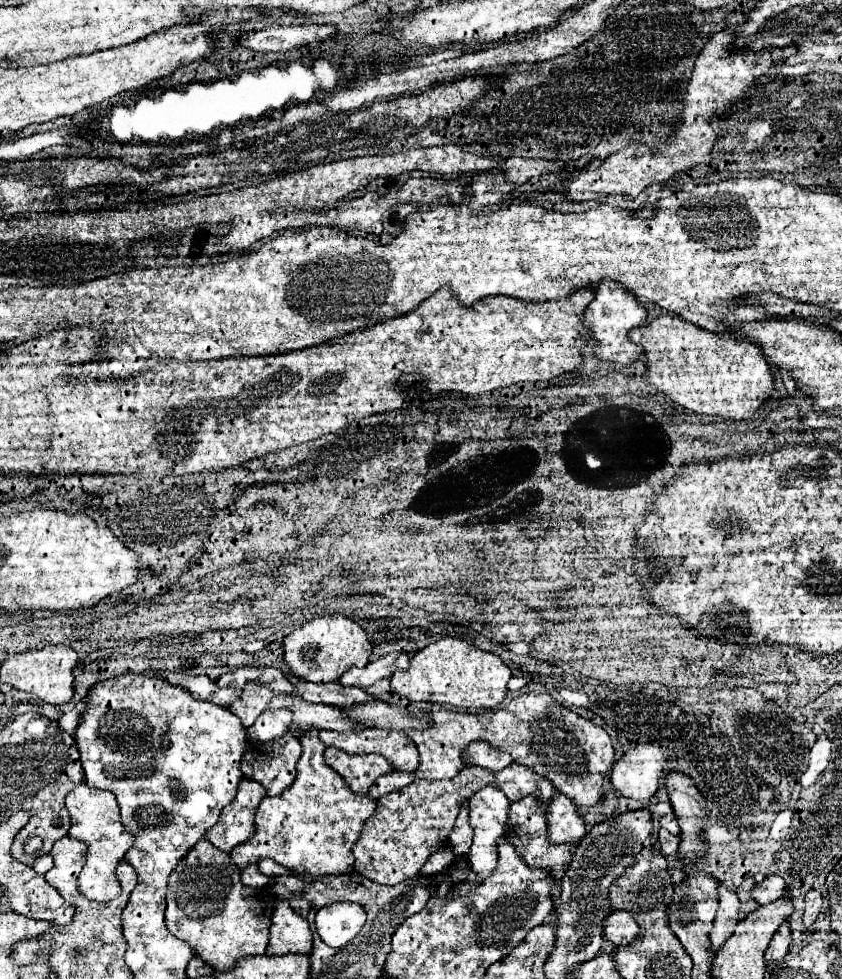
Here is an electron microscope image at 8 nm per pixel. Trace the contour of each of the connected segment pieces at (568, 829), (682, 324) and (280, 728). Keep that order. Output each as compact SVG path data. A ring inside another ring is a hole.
M555 792L557 798L553 798L553 806L549 806L547 822L549 822L549 842L551 844L577 844L585 834L585 824L581 814L573 804L569 804L569 798Z
M659 316L659 318L655 318L651 324L645 324L645 326L635 328L635 344L641 344L643 350L645 350L647 366L651 368L651 370L647 370L647 376L649 376L651 384L655 384L655 386L657 386L661 392L665 392L667 396L671 396L671 400L673 400L675 404L681 404L683 408L687 408L687 410L691 410L691 412L695 412L695 414L717 414L717 416L723 416L723 418L745 420L745 418L753 416L753 412L755 412L755 410L771 396L771 392L773 392L773 374L771 374L771 370L769 370L769 364L767 364L767 360L765 360L761 348L755 346L755 344L753 344L751 340L747 340L747 338L741 340L741 338L733 338L733 336L729 336L729 334L705 332L703 328L693 326L693 324L689 324L689 322L685 322L685 320L677 318L677 316Z
M287 708L277 710L265 710L253 726L247 728L247 736L251 742L269 742L277 736L287 734L291 722L291 712Z

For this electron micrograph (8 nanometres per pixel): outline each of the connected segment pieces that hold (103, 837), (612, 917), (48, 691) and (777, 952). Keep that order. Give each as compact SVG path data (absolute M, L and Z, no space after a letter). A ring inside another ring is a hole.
M85 780L75 786L73 792L67 794L65 802L69 816L71 816L71 828L69 834L81 842L87 842L87 862L85 868L79 874L79 890L89 898L97 902L109 902L121 892L121 886L115 878L115 866L117 862L125 856L125 852L133 846L133 834L125 830L121 816L119 816L119 806L117 798L109 790L99 790L91 788Z
M611 910L611 914L605 918L605 936L615 946L633 942L637 934L639 934L639 926L627 910Z
M45 646L41 650L29 650L7 658L1 664L1 682L11 684L17 690L25 690L49 702L53 706L67 704L73 698L73 668L77 664L77 652L67 646Z
M785 922L773 936L767 952L765 952L765 960L767 962L777 962L777 960L783 960L787 950L791 946L791 930L789 930L789 924Z

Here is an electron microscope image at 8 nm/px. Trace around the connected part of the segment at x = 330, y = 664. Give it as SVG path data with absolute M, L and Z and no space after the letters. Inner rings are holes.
M323 616L317 620L307 622L305 626L293 630L283 640L285 648L285 662L289 664L291 672L307 682L335 682L341 678L345 670L351 666L363 668L369 658L373 644L369 642L365 630L345 616Z

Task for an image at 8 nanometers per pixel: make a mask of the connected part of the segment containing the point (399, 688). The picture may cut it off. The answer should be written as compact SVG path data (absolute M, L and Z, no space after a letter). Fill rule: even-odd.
M445 636L417 650L407 670L397 670L391 676L391 690L411 702L435 702L455 708L497 708L507 694L511 670L497 654L483 652L473 644Z

